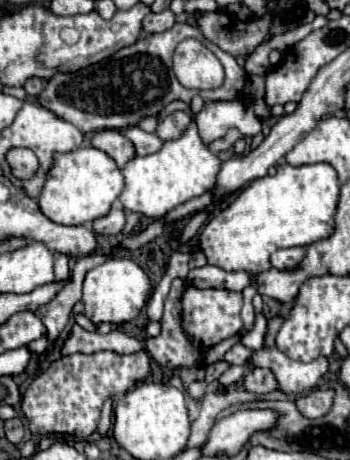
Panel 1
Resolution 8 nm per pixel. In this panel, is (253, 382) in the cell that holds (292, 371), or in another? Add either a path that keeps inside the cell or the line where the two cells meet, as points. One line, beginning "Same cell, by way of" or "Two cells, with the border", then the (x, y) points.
Two cells, with the border (250, 366), (270, 369), (274, 373), (274, 376), (278, 381), (278, 389)

